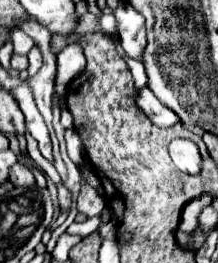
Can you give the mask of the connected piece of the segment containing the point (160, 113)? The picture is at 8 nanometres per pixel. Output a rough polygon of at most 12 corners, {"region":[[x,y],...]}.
{"region":[[138,88],[138,106],[154,124],[172,126],[176,114],[154,96]]}

